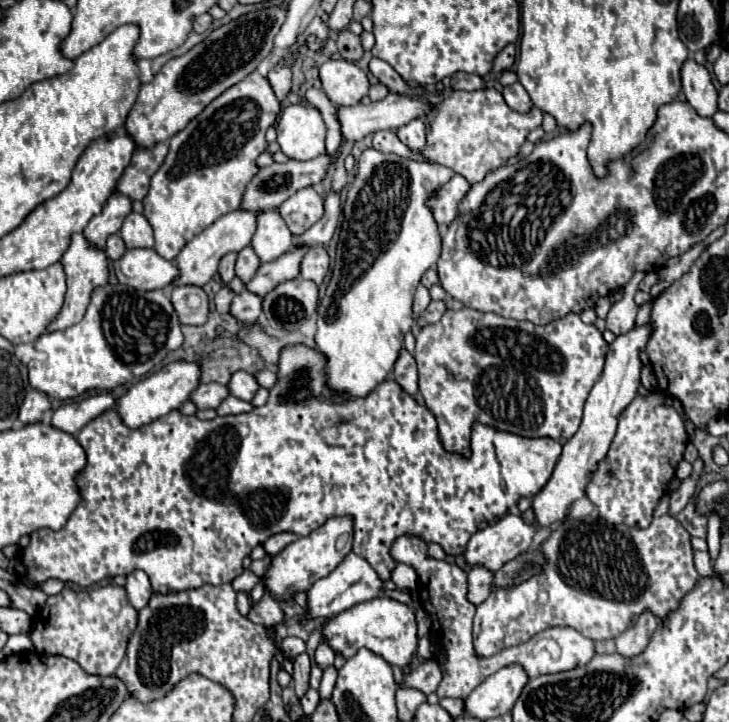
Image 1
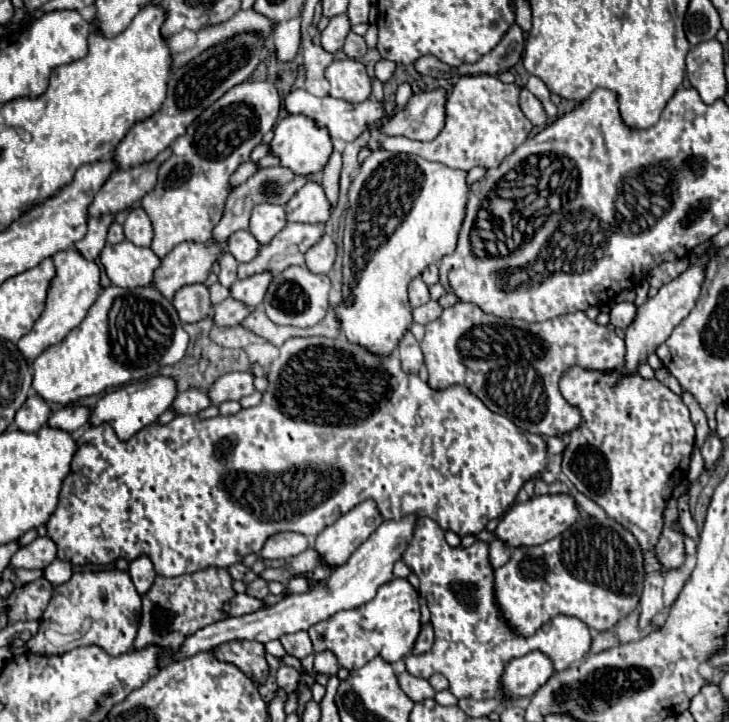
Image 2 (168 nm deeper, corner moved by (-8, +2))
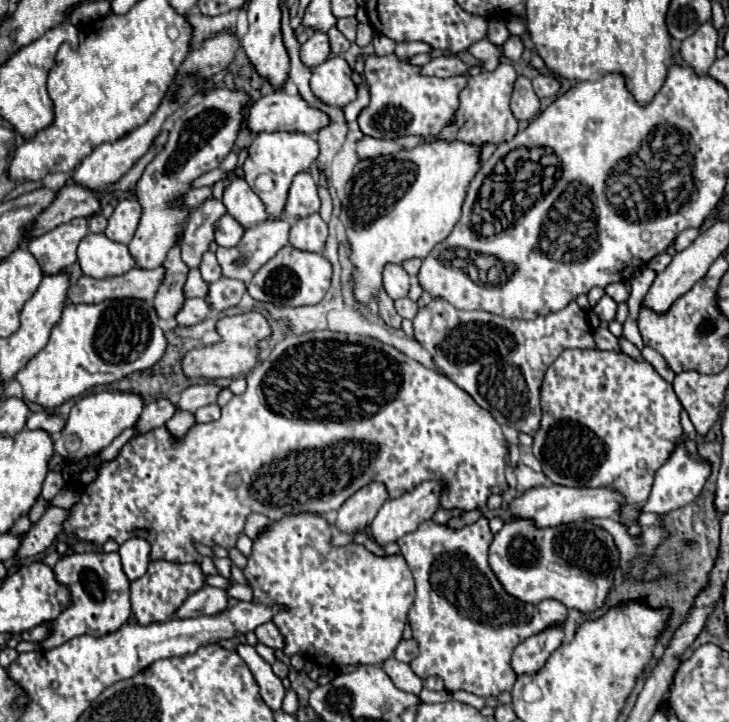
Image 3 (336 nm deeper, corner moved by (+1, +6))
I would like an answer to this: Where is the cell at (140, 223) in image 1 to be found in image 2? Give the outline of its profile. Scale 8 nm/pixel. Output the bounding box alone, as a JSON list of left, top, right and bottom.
[123,208,153,246]

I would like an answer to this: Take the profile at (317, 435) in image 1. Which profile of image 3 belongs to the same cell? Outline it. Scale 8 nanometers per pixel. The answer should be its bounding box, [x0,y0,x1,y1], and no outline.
[64,330,508,562]

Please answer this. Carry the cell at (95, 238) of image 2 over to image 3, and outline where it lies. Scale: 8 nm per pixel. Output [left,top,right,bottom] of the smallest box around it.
[28,218,88,274]

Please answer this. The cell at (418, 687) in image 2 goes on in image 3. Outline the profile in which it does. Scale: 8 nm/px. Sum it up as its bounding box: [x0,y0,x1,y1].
[382,658,422,694]

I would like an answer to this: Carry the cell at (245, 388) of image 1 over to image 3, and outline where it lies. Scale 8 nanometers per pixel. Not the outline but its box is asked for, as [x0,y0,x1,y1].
[176,384,218,412]

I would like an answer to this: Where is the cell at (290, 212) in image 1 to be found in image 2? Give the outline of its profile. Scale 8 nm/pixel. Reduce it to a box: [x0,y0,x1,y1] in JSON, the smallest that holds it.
[287,182,331,224]

